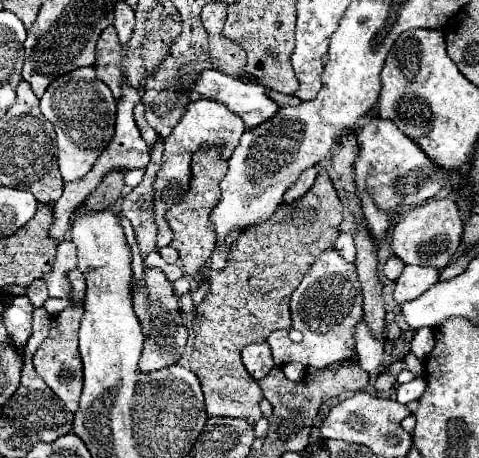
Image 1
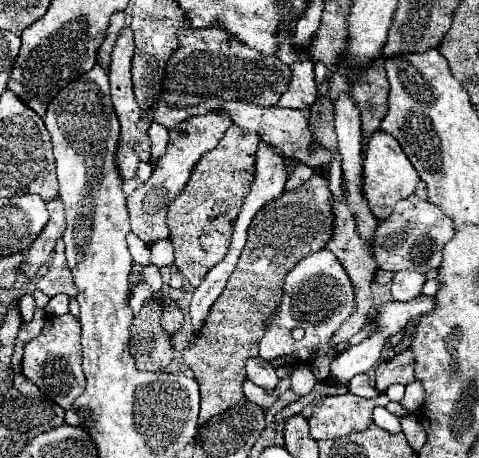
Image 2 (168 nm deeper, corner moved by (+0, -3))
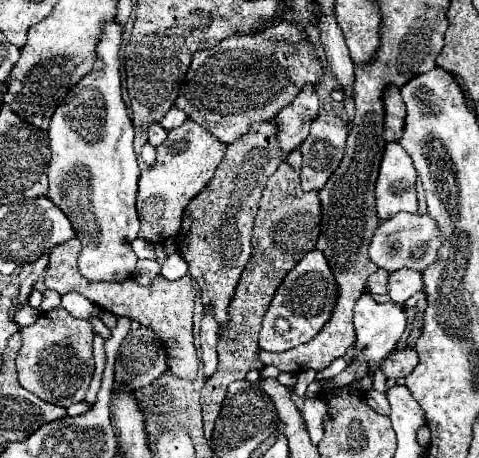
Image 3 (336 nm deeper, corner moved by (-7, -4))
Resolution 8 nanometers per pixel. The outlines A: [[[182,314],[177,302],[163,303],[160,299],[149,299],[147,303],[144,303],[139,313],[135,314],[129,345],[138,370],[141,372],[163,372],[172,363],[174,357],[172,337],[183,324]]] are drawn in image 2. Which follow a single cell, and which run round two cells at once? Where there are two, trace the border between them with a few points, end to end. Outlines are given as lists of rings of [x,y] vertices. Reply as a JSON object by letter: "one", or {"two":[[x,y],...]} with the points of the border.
{"A":{"two":[[163,303],[161,325],[172,334]]}}

